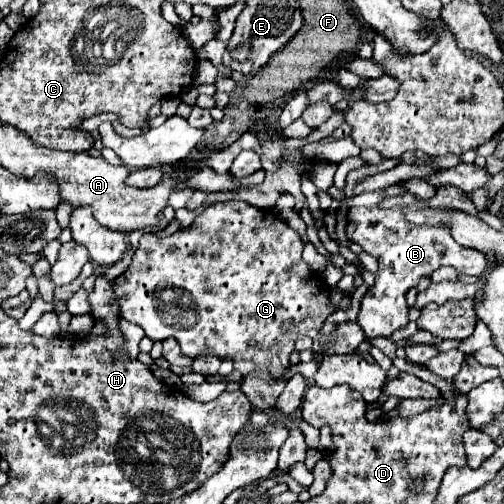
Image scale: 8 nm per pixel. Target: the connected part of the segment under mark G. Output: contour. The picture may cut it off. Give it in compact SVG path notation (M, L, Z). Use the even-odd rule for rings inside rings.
M217 204L205 208L189 228L167 238L143 234L131 266L113 282L113 290L121 316L141 326L147 338L163 340L173 336L189 358L199 358L205 350L213 350L219 360L233 360L235 370L241 374L265 370L273 380L279 380L289 366L295 340L299 336L317 336L331 312L351 306L351 298L345 296L339 306L331 308L331 290L303 262L303 246L301 236L269 210L257 210L247 204Z

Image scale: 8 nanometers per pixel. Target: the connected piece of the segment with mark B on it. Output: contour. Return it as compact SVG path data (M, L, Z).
M377 208L373 212L369 210L369 214L349 214L349 217L353 222L347 226L347 238L357 242L363 252L371 254L379 262L375 284L363 296L361 310L357 314L357 324L365 332L367 340L391 338L395 330L407 326L409 308L405 304L405 292L415 288L423 276L431 276L441 266L453 266L459 274L469 276L481 276L485 272L485 254L459 246L451 234L447 234L447 226L411 226L409 222L403 222L395 208Z

